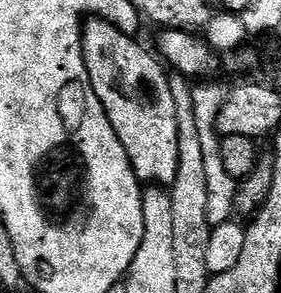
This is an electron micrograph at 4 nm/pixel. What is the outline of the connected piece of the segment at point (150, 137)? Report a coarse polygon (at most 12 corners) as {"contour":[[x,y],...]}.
{"contour":[[103,18],[82,51],[138,181],[178,167],[163,63]]}

